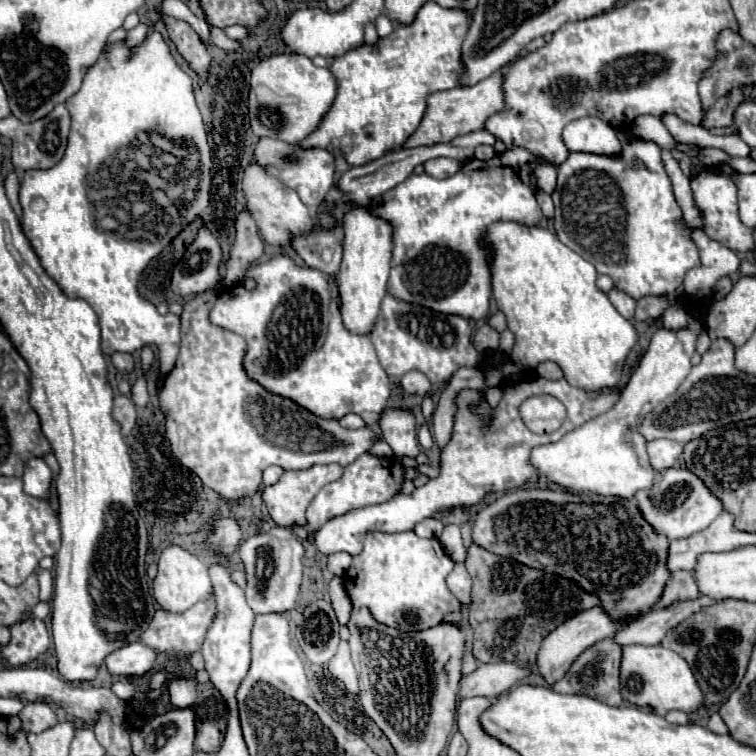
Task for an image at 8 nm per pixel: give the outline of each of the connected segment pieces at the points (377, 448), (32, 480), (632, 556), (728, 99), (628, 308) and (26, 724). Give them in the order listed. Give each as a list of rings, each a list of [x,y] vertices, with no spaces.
[[[377,439],[377,441],[373,443],[373,447],[371,447],[371,453],[373,453],[375,457],[393,457],[393,451],[391,451],[391,447],[387,445],[385,439]]]
[[[31,457],[25,463],[25,473],[23,473],[23,491],[31,497],[37,499],[49,499],[49,489],[51,489],[53,473],[47,467],[47,463],[39,457]]]
[[[525,489],[501,495],[491,505],[479,511],[473,523],[473,541],[501,557],[515,559],[533,569],[541,569],[575,581],[587,593],[599,597],[599,607],[617,621],[637,619],[641,613],[653,609],[661,599],[667,575],[667,547],[669,541],[657,535],[653,527],[641,517],[635,501],[621,497],[603,497],[593,493],[569,493],[557,489]]]
[[[735,87],[731,89],[725,97],[717,99],[717,103],[705,113],[703,117],[703,127],[707,129],[713,129],[713,127],[731,127],[733,125],[733,113],[737,109],[737,105],[745,101],[745,95],[743,95],[743,89]]]
[[[613,287],[607,295],[609,295],[611,303],[615,305],[615,309],[617,309],[625,319],[633,319],[633,313],[635,313],[635,307],[637,307],[637,301],[635,301],[633,297],[629,297],[625,291],[615,289],[615,287]]]
[[[43,701],[27,703],[19,711],[19,719],[21,719],[21,729],[25,733],[29,733],[29,731],[41,733],[41,731],[45,731],[45,729],[49,729],[49,727],[53,727],[57,723],[57,717],[55,717],[53,709]]]

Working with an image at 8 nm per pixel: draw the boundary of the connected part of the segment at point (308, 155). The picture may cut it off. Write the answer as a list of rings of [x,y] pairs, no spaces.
[[[261,137],[259,143],[255,145],[253,157],[255,157],[255,163],[261,165],[269,175],[277,177],[283,185],[289,185],[291,189],[295,189],[301,201],[309,209],[317,209],[331,187],[333,173],[335,173],[335,157],[327,149],[319,149],[319,147],[303,149],[301,145],[291,145],[279,139]]]

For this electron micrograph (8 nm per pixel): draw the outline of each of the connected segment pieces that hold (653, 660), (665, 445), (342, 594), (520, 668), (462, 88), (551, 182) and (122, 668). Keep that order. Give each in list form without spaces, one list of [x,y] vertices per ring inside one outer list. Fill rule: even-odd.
[[[629,645],[623,647],[623,661],[621,661],[621,693],[623,699],[637,707],[655,709],[657,715],[667,715],[673,709],[695,713],[705,705],[705,695],[693,677],[687,661],[671,649],[663,645]]]
[[[655,439],[647,443],[647,453],[649,453],[649,461],[653,469],[665,471],[679,461],[683,453],[683,445],[671,439]]]
[[[333,575],[331,583],[329,583],[329,597],[331,597],[331,603],[333,603],[333,609],[337,613],[339,623],[345,625],[349,621],[349,615],[351,615],[351,601],[349,601],[349,595],[343,587],[341,577],[337,577],[337,575]]]
[[[487,663],[477,665],[469,675],[461,677],[459,699],[467,697],[489,697],[495,699],[511,689],[517,681],[527,675],[527,665],[521,663]]]
[[[505,65],[503,69],[493,73],[491,77],[479,81],[477,85],[459,85],[459,87],[453,87],[447,91],[433,93],[429,97],[427,113],[425,113],[419,129],[413,133],[413,137],[409,137],[409,141],[441,141],[441,139],[447,139],[447,133],[449,133],[449,139],[455,139],[459,135],[481,129],[493,113],[497,113],[505,107],[503,73],[507,67],[509,65]]]
[[[539,165],[539,169],[537,169],[537,187],[541,189],[541,191],[545,191],[545,193],[553,193],[553,189],[555,189],[555,179],[557,179],[557,171],[555,171],[555,167],[553,165]]]
[[[129,643],[105,659],[111,675],[145,675],[157,665],[159,653],[141,643]]]

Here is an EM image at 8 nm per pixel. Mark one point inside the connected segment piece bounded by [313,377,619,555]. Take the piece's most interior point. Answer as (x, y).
(486, 454)

